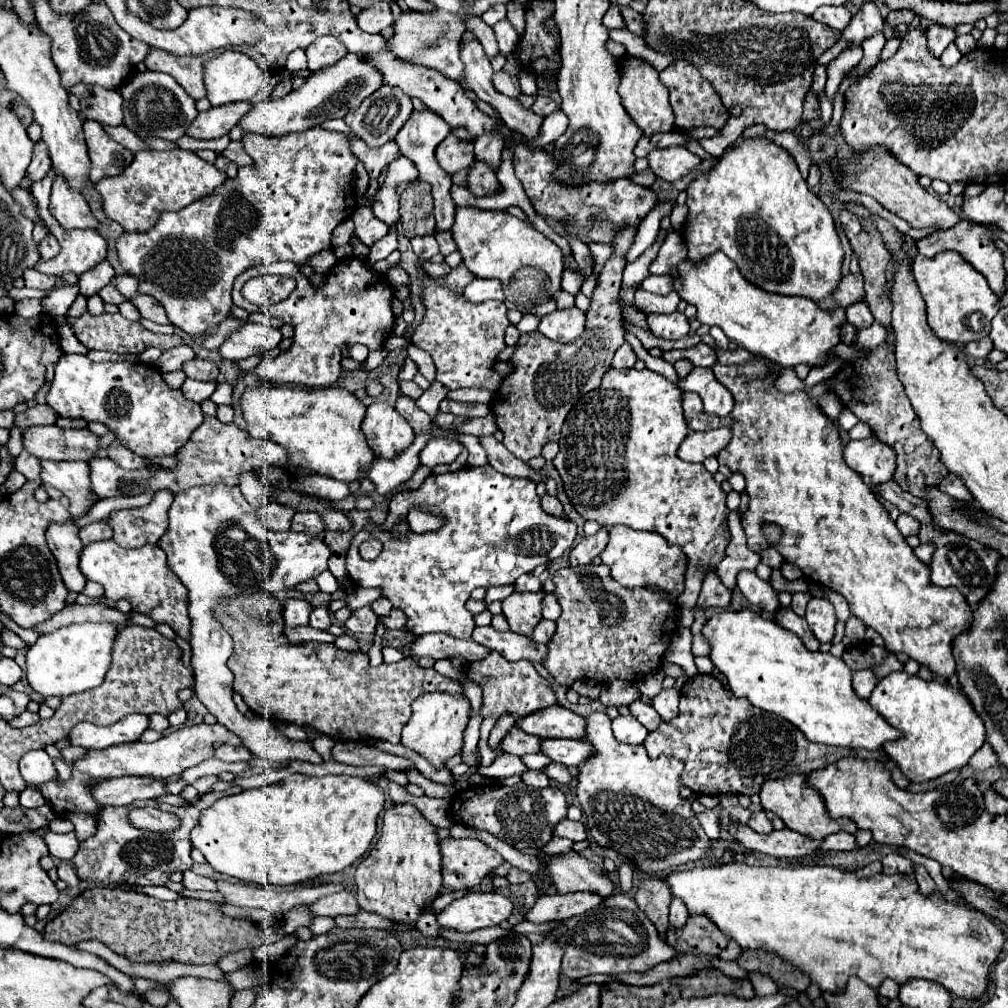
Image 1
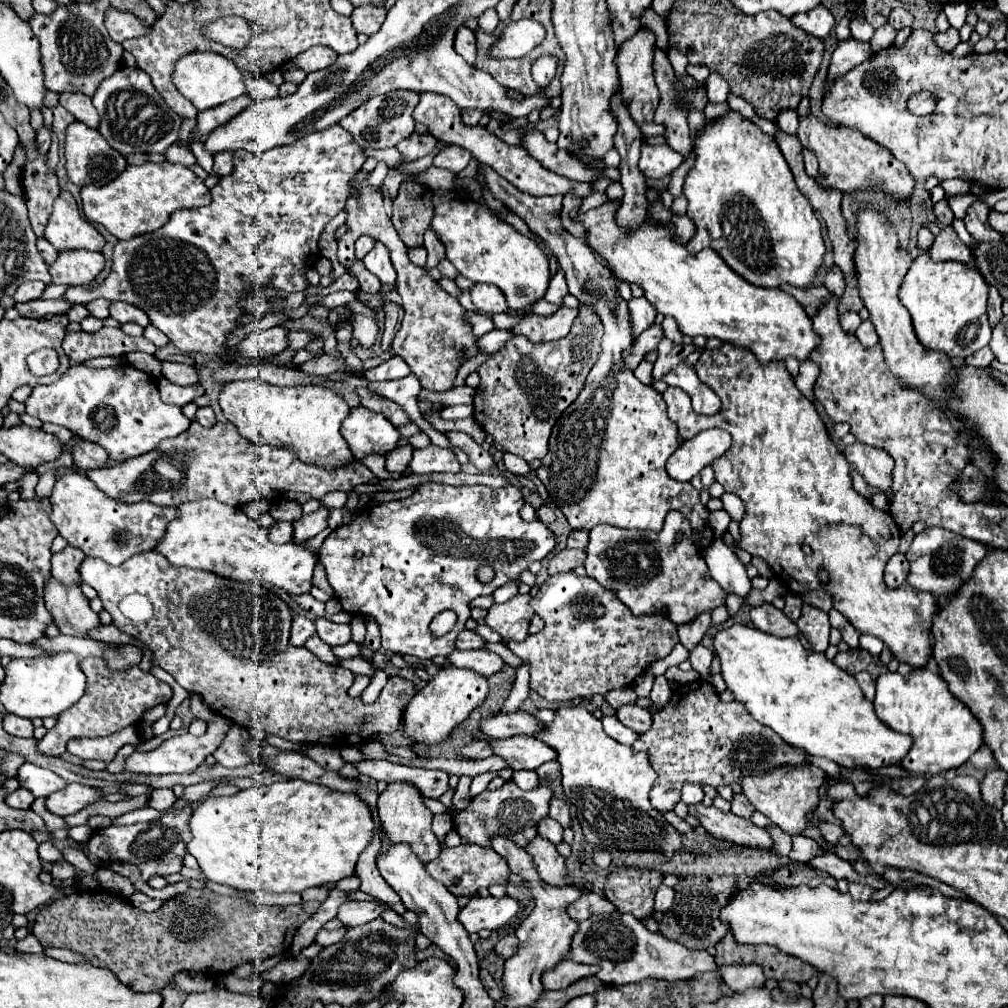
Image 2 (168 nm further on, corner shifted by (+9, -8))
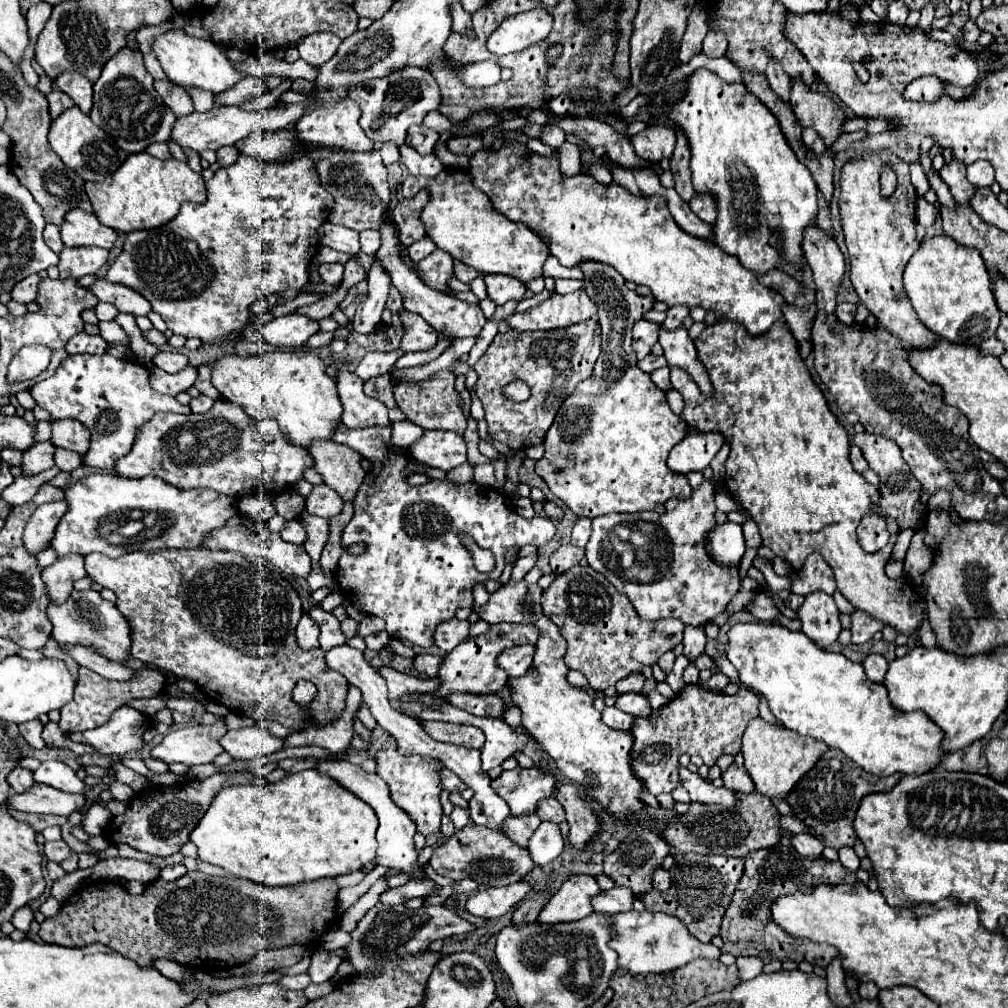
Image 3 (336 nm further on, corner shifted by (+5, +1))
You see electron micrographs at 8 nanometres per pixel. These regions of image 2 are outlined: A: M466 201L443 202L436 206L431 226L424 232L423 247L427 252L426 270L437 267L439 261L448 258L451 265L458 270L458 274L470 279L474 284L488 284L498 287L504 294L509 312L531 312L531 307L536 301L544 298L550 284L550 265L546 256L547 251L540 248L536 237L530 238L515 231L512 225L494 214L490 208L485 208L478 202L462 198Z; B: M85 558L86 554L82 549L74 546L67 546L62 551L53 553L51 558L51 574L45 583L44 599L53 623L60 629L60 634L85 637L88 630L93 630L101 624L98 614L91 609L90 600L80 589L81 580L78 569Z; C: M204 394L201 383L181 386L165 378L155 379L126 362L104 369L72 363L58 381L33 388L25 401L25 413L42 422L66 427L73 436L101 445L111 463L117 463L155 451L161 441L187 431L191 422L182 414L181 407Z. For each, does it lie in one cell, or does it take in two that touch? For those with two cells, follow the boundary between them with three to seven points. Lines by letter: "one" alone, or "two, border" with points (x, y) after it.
A: two, border (431, 226), (443, 245), (445, 257)
B: two, border (52, 573), (55, 578), (63, 583), (79, 584)
C: two, border (157, 379), (156, 385), (159, 396), (165, 402), (176, 404), (180, 408)

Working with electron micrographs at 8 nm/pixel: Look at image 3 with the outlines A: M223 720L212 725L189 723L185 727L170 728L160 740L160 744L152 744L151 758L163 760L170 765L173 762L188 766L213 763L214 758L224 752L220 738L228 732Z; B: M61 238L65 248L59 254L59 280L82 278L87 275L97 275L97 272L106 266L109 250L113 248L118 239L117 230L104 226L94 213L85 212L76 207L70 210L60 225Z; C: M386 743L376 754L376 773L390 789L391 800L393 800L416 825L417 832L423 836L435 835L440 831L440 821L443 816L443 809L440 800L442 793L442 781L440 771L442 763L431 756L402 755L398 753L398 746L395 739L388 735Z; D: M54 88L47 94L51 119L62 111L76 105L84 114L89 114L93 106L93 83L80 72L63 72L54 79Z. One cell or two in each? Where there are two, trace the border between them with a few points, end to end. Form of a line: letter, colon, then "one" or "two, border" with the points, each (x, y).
A: one
B: two, border (65, 247), (94, 245), (108, 251)
C: one
D: two, border (54, 88), (61, 89), (74, 104)

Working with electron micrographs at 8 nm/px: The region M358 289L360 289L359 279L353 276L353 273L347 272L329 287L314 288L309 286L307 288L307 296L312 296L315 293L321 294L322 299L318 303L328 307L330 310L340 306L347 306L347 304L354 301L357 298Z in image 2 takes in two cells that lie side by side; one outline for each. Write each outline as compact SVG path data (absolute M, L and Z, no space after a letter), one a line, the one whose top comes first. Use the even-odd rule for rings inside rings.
M347 272L344 273L342 277L339 277L338 280L336 280L334 283L329 285L329 287L314 288L312 286L309 286L307 288L307 296L312 296L315 293L319 293L325 296L333 291L337 292L341 290L347 290L351 291L352 293L357 293L358 289L360 289L359 279L357 279L356 276L353 276L353 273Z
M333 291L325 296L322 295L322 299L320 299L318 303L324 305L324 307L328 307L330 310L340 306L347 306L347 304L354 301L356 298L356 293L352 293L351 291Z

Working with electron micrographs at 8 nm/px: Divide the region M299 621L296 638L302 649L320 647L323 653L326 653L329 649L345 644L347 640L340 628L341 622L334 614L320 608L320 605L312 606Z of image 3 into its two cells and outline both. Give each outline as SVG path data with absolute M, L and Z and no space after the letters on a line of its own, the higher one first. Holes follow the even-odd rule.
M320 605L312 606L307 613L319 628L319 647L323 653L336 646L345 644L347 638L340 628L341 622L334 614L324 611Z
M304 613L296 627L296 638L300 648L310 650L319 647L319 628L310 615Z

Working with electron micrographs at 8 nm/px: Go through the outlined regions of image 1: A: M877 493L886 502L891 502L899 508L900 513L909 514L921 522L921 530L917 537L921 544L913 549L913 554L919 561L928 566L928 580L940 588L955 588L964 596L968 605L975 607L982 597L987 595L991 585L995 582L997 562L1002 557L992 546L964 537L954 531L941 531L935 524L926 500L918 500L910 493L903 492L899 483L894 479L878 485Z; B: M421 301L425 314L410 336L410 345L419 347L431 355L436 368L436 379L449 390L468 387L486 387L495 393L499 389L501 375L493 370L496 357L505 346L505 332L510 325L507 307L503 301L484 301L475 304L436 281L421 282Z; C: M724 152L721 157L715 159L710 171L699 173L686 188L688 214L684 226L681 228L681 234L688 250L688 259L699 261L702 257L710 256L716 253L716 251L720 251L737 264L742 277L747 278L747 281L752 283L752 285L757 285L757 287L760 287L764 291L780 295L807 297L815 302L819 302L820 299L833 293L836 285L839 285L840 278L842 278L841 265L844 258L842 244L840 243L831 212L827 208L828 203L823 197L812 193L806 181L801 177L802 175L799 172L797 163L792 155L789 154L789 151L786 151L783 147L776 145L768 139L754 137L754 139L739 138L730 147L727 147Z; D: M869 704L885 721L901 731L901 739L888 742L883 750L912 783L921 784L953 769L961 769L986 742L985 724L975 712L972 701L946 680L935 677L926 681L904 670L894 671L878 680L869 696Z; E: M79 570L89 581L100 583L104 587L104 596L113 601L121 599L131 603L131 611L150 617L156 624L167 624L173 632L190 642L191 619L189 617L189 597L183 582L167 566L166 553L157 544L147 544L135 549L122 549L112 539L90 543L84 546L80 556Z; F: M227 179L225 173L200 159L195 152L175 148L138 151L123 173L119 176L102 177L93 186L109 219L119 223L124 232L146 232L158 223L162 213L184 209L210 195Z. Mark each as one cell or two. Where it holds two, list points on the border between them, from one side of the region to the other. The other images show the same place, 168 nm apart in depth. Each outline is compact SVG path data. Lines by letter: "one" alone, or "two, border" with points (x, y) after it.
A: two, border (921, 544), (929, 542), (934, 549), (928, 566)
B: one
C: one
D: one
E: one
F: one

